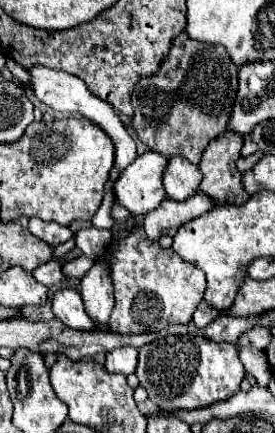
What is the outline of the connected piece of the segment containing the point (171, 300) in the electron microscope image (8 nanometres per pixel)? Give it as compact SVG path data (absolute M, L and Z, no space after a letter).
M140 223L126 239L116 245L116 249L112 251L110 267L116 297L114 311L108 323L112 333L158 333L168 325L186 325L192 321L192 313L202 301L206 287L204 271L184 261L176 251L160 247L158 241L150 241Z

